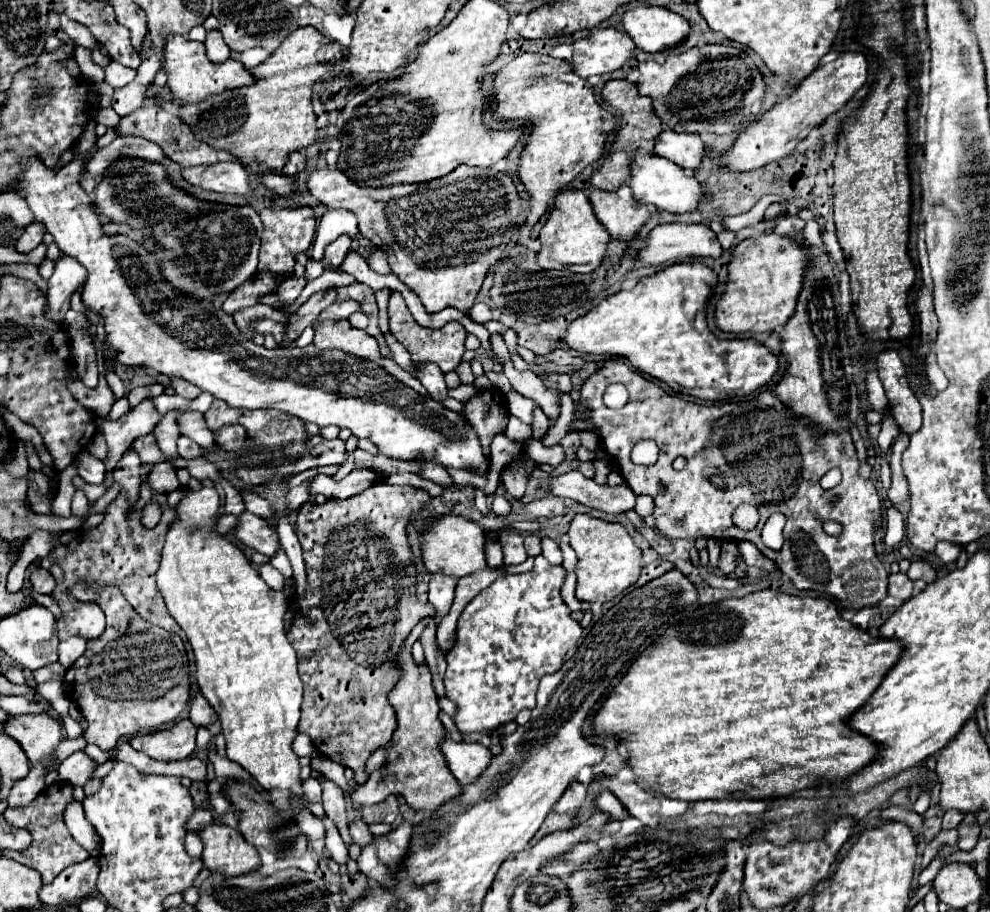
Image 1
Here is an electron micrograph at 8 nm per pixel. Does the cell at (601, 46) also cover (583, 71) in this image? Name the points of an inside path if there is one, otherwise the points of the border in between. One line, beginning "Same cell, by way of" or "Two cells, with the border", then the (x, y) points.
Same cell, by way of (596, 61)

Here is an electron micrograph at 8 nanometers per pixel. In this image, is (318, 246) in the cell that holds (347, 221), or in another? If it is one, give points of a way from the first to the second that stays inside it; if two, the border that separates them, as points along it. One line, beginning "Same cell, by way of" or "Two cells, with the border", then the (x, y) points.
Same cell, by way of (328, 228)

